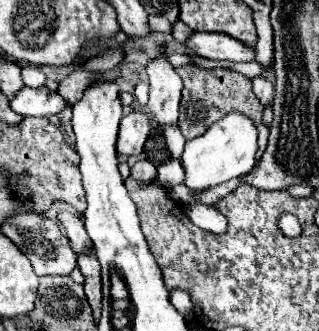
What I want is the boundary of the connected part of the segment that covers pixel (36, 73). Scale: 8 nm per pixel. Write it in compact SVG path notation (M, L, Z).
M24 64L22 66L22 76L24 76L24 84L30 86L30 88L40 88L40 86L46 84L46 74L38 66Z

